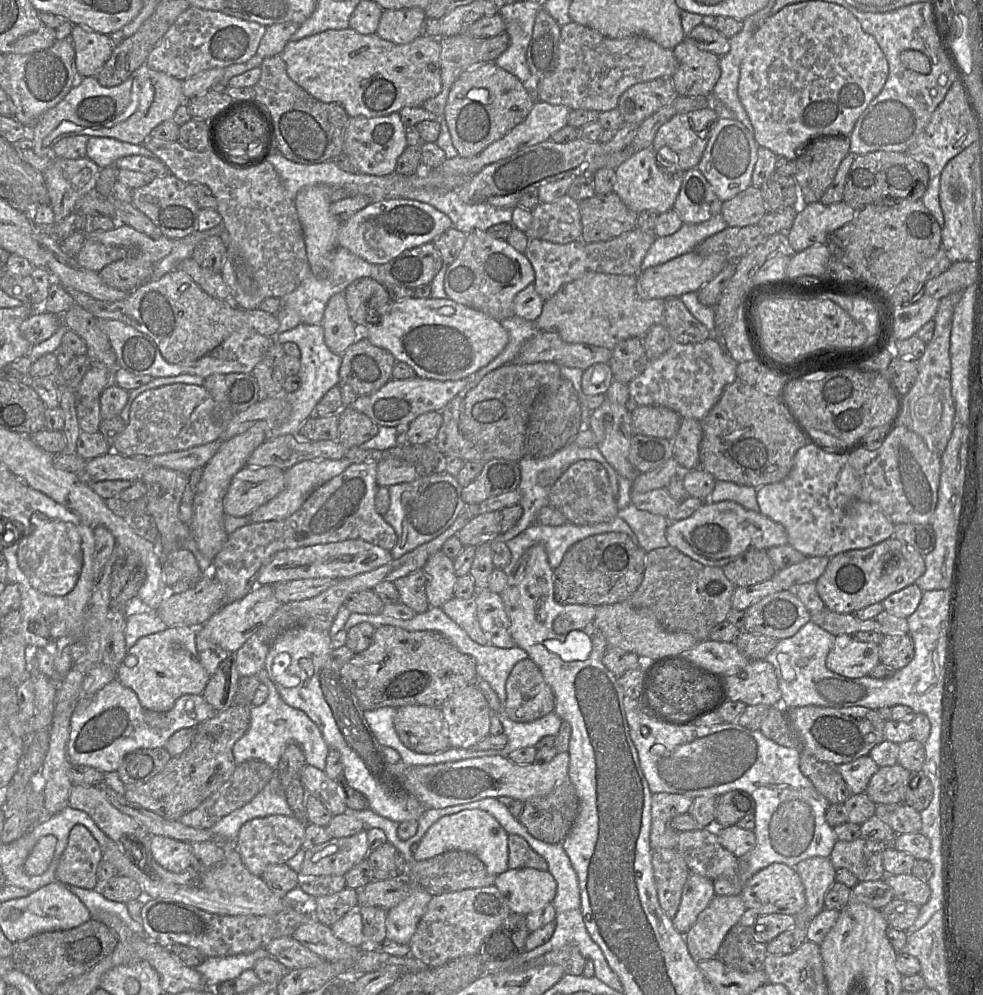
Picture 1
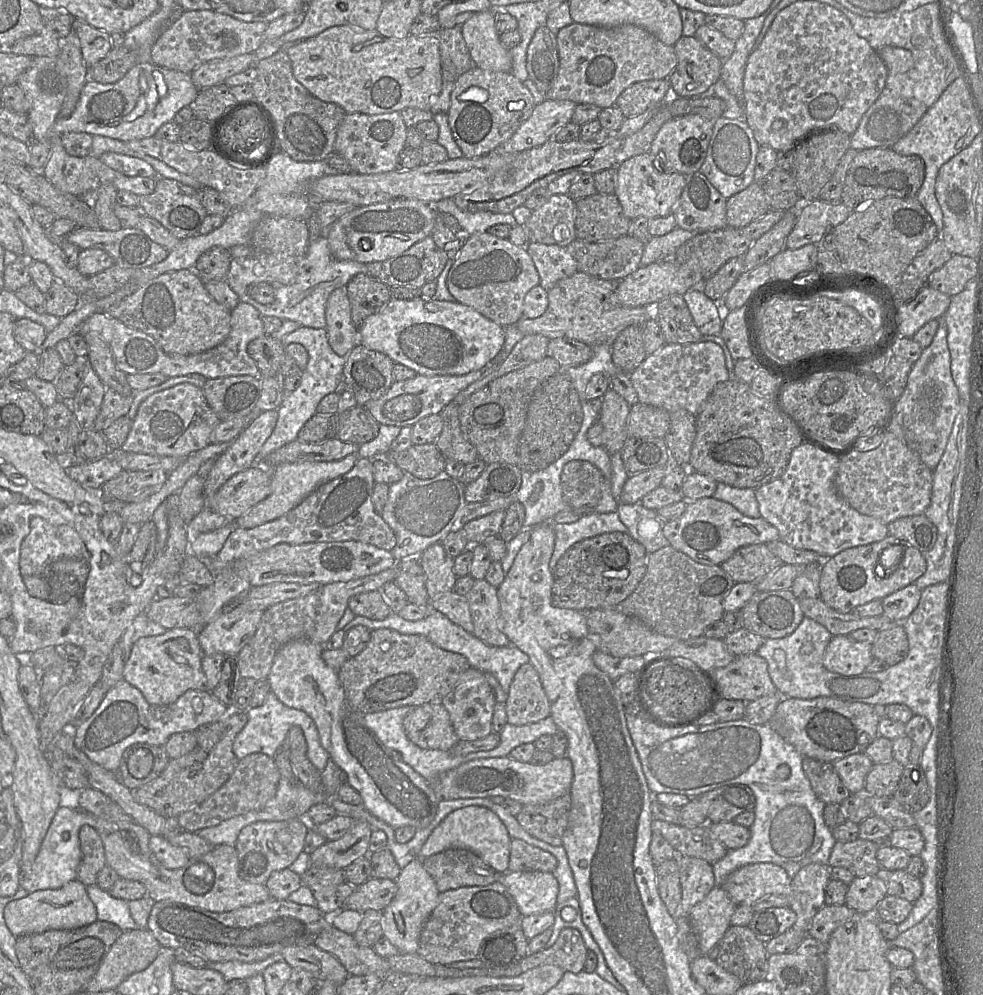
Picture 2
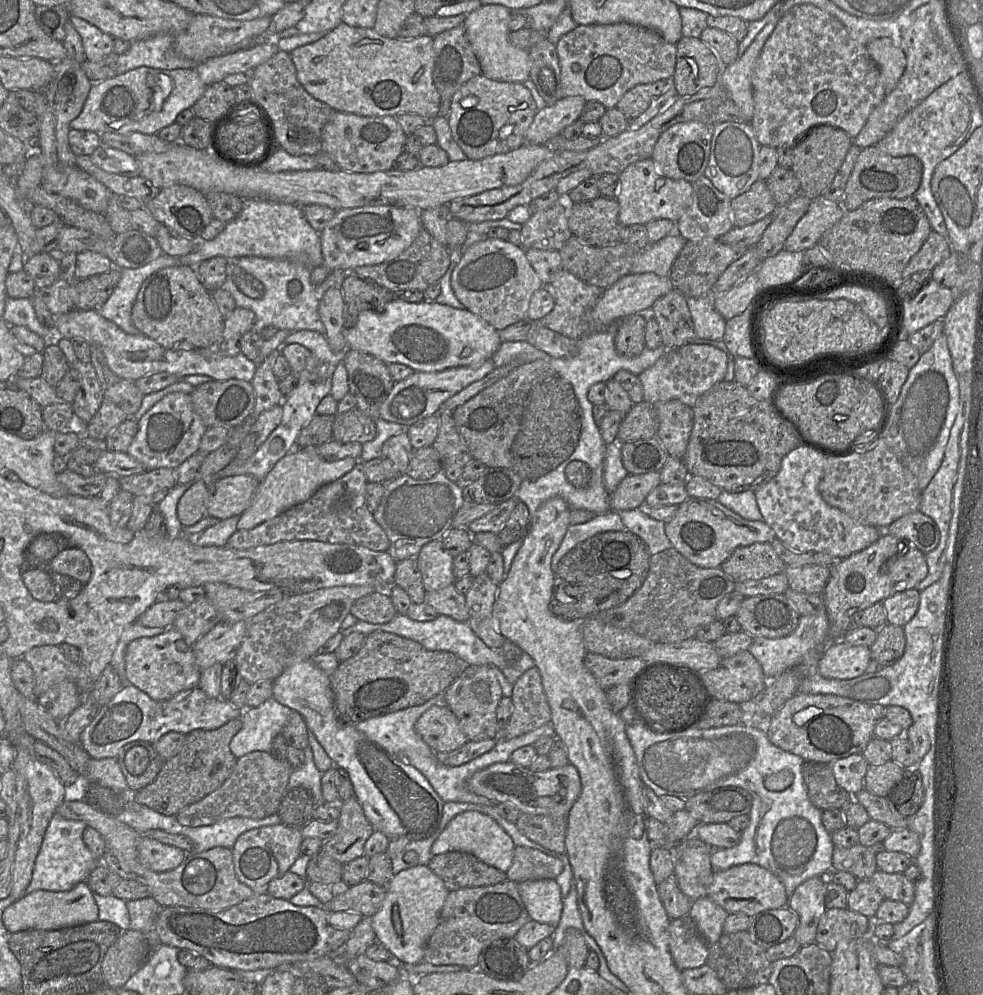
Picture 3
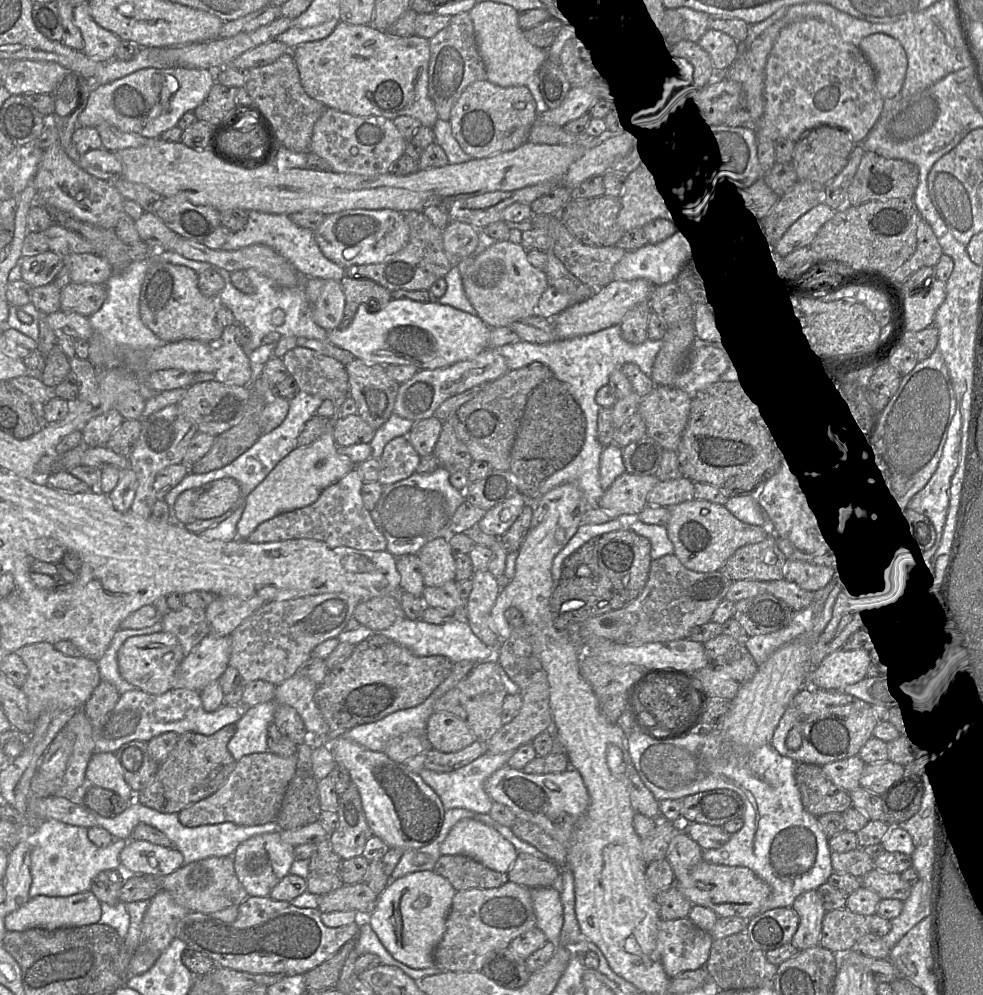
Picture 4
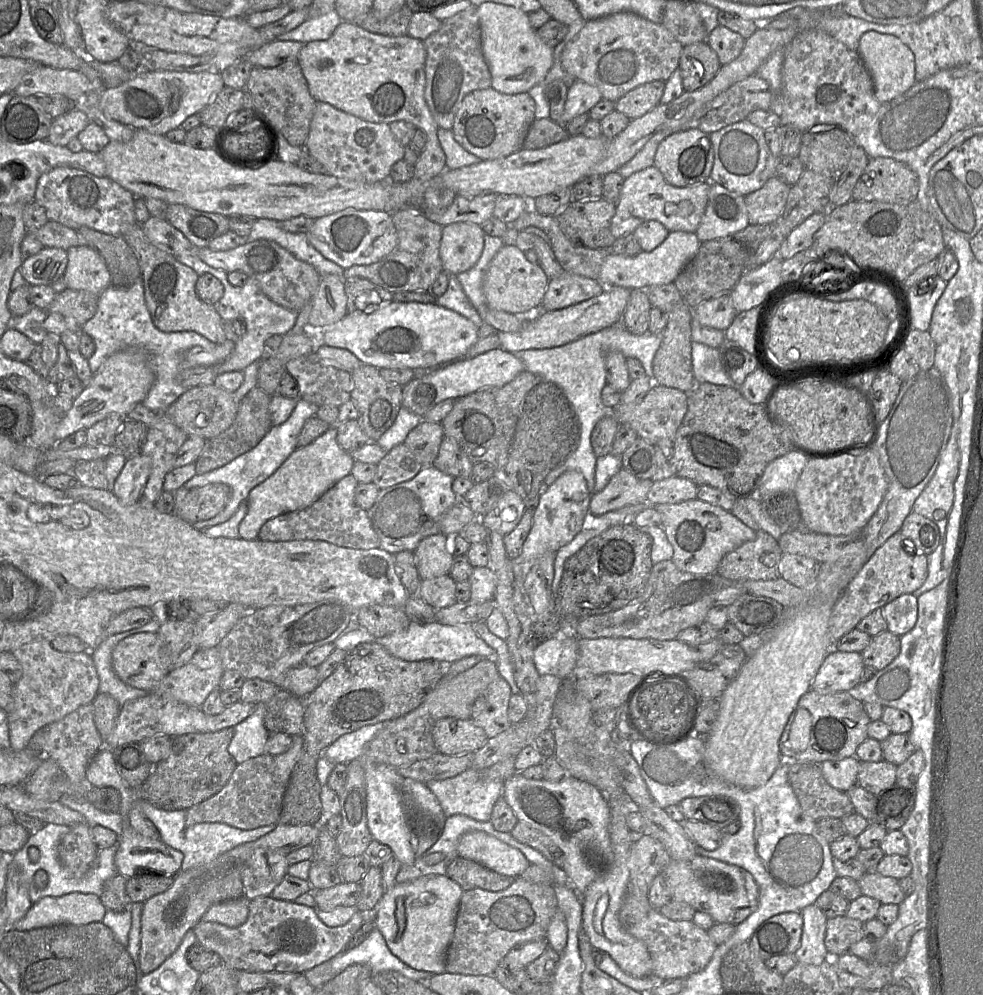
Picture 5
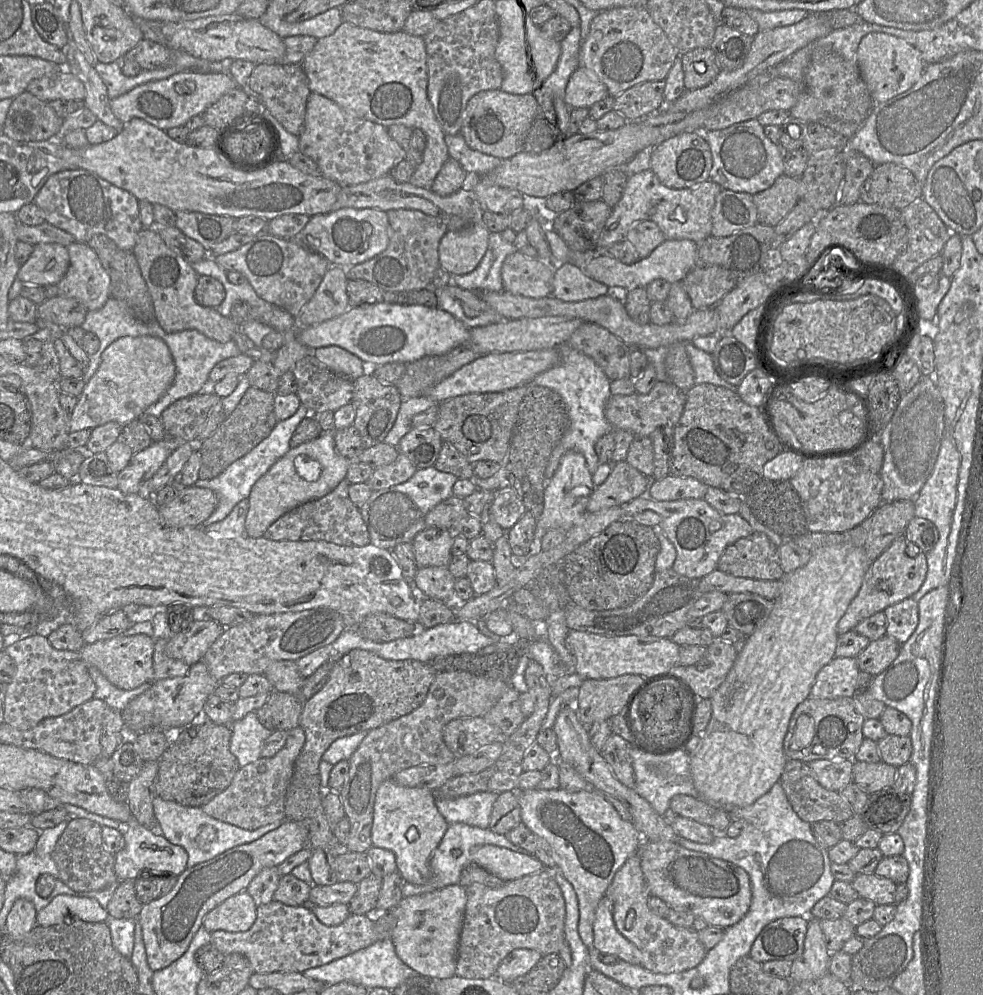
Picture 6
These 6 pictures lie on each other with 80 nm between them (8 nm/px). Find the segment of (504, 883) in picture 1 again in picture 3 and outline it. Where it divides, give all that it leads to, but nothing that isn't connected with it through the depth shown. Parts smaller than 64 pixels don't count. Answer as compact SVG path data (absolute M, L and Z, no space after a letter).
M555 879L527 880L517 884L532 920L556 927L563 910L563 898Z

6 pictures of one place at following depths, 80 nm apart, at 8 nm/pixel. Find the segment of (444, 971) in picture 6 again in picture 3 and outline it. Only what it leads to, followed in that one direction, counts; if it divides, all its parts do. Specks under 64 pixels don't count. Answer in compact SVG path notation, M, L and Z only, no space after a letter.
M415 865L400 871L392 877L386 888L386 896L380 909L371 917L376 939L401 964L420 963L450 891L427 865Z

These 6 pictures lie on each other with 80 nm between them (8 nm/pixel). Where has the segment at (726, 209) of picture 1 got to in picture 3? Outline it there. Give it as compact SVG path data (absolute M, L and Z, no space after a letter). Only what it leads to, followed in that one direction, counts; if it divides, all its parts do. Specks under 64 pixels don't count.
M758 179L748 191L731 199L734 227L744 227L766 216L772 216L778 207L765 180Z

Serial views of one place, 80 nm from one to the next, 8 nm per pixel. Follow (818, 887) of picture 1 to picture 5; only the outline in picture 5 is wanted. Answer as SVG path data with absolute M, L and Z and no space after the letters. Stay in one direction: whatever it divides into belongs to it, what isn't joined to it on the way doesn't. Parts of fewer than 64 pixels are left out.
M815 904L801 910L803 927L801 941L794 953L796 961L804 964L819 965L830 957L824 939L827 917Z

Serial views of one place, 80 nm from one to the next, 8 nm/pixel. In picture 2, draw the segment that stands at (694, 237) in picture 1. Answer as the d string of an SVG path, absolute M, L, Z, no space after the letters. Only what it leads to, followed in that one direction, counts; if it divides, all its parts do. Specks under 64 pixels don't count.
M676 227L667 234L650 237L645 242L641 265L649 265L657 261L672 259L676 250L697 233L700 232Z

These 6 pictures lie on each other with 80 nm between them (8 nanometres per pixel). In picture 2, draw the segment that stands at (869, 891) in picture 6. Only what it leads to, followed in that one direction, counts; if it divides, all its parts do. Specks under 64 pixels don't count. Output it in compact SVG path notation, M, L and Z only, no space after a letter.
M881 868L876 877L885 885L887 895L903 898L912 904L921 895L920 879L911 876L906 870L888 871Z

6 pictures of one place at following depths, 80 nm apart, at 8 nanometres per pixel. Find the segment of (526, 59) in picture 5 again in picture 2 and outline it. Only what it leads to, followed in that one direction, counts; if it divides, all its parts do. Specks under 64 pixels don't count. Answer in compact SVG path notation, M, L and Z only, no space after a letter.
M494 10L474 13L460 26L460 30L474 66L510 72L510 51L499 40L500 34L495 28L494 13Z

